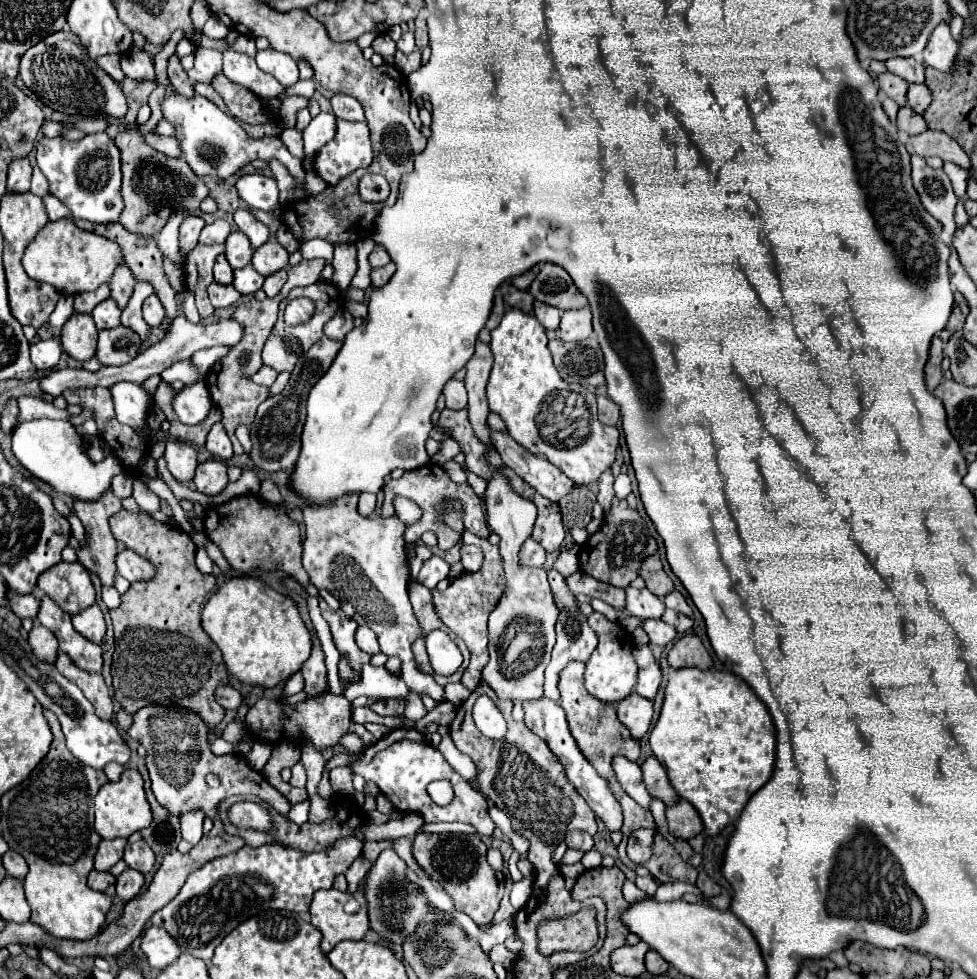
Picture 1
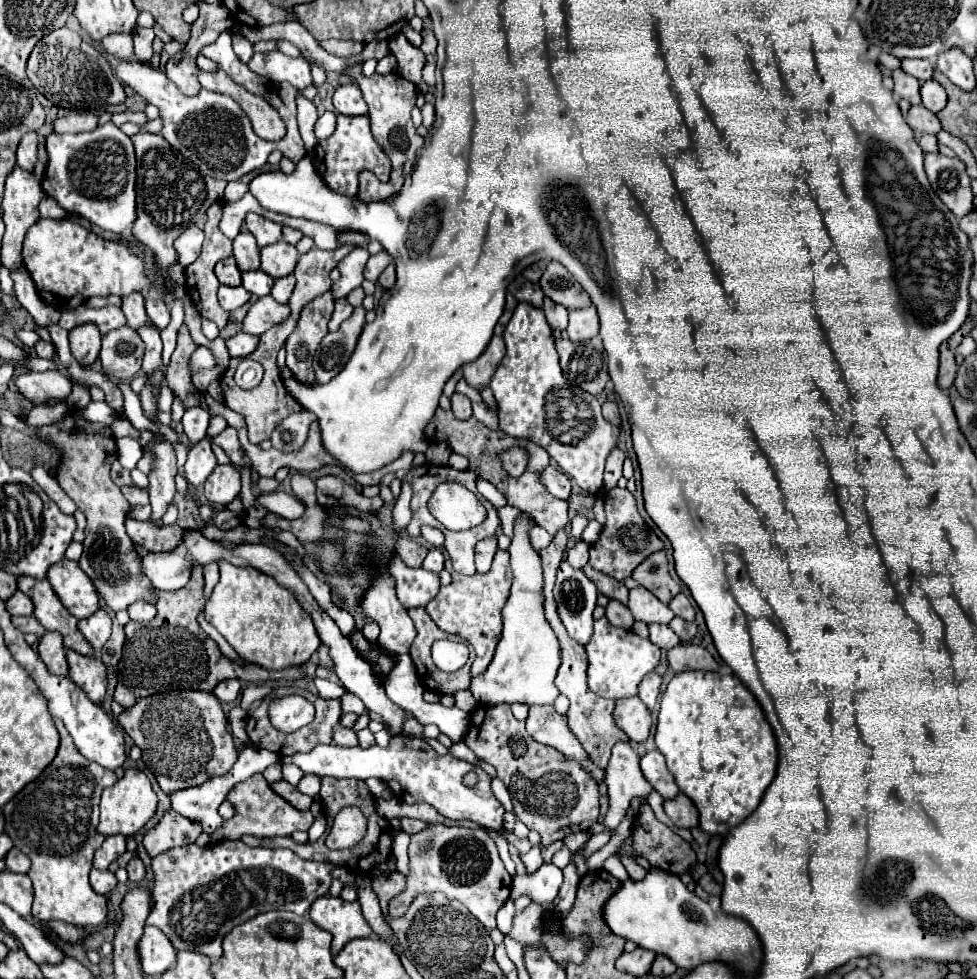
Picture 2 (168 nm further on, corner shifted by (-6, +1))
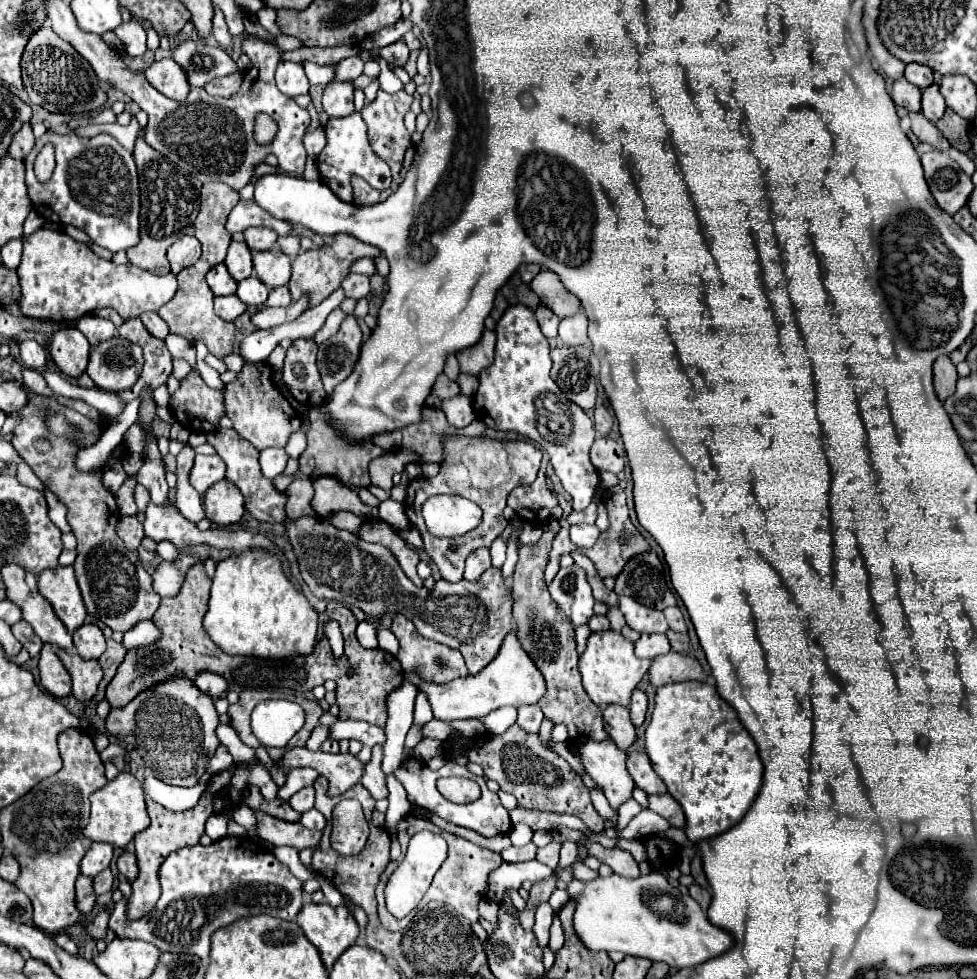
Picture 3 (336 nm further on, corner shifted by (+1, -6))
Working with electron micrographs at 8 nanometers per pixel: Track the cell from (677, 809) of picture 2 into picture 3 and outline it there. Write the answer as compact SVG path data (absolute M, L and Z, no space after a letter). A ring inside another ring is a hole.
M669 793L649 795L649 809L659 813L661 817L665 817L673 827L683 827L683 823L685 823L683 809L679 807L679 803Z

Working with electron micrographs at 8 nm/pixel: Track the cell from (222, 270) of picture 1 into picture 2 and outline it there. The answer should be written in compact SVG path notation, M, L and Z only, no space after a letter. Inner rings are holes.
M230 256L230 258L224 258L216 264L216 276L220 280L220 284L224 286L240 286L240 270L236 266L236 260Z

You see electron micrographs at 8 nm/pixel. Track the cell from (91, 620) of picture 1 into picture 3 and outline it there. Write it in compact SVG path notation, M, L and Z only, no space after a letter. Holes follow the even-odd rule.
M93 623L81 625L73 633L73 643L77 647L77 653L83 659L99 659L105 651L105 637L103 637L101 629Z

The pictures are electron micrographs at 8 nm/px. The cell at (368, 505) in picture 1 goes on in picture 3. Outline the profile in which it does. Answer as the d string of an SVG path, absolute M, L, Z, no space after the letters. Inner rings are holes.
M317 477L313 481L313 489L315 495L311 499L311 507L321 517L329 517L335 511L351 511L361 515L361 519L377 519L377 509L361 503L359 495L335 477Z

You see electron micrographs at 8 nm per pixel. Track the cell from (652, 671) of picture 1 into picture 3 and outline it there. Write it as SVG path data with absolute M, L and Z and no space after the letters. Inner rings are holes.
M637 689L637 691L633 693L629 711L631 711L631 723L633 723L635 727L641 727L643 721L645 721L645 713L647 713L647 695L645 695L641 689Z

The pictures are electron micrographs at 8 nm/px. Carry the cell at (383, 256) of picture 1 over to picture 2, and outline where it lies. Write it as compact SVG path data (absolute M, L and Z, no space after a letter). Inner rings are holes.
M384 250L378 252L378 254L374 254L374 256L370 256L370 260L368 260L368 264L366 264L366 270L364 270L364 278L376 282L378 276L384 272L384 268L386 268L390 262L392 262L392 258L390 258Z

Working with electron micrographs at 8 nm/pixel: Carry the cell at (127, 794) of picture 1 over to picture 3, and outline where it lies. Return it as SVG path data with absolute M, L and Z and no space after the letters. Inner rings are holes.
M121 771L113 781L107 781L105 787L97 789L91 795L91 815L87 827L83 829L83 835L93 841L103 841L123 849L135 837L135 833L147 829L149 823L151 819L145 809L145 795L141 783L135 779L135 775Z

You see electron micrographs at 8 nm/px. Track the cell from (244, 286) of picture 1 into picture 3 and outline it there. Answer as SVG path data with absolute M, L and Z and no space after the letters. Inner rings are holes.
M249 277L249 279L243 279L239 283L239 289L237 289L237 297L247 303L247 305L263 305L267 301L267 295L269 295L269 289L265 283L261 283L257 277Z

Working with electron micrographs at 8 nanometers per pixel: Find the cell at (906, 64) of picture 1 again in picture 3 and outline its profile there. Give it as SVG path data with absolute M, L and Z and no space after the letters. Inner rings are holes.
M911 63L905 69L905 79L911 81L913 85L925 89L929 85L933 85L933 69L927 65L919 65L919 63Z

